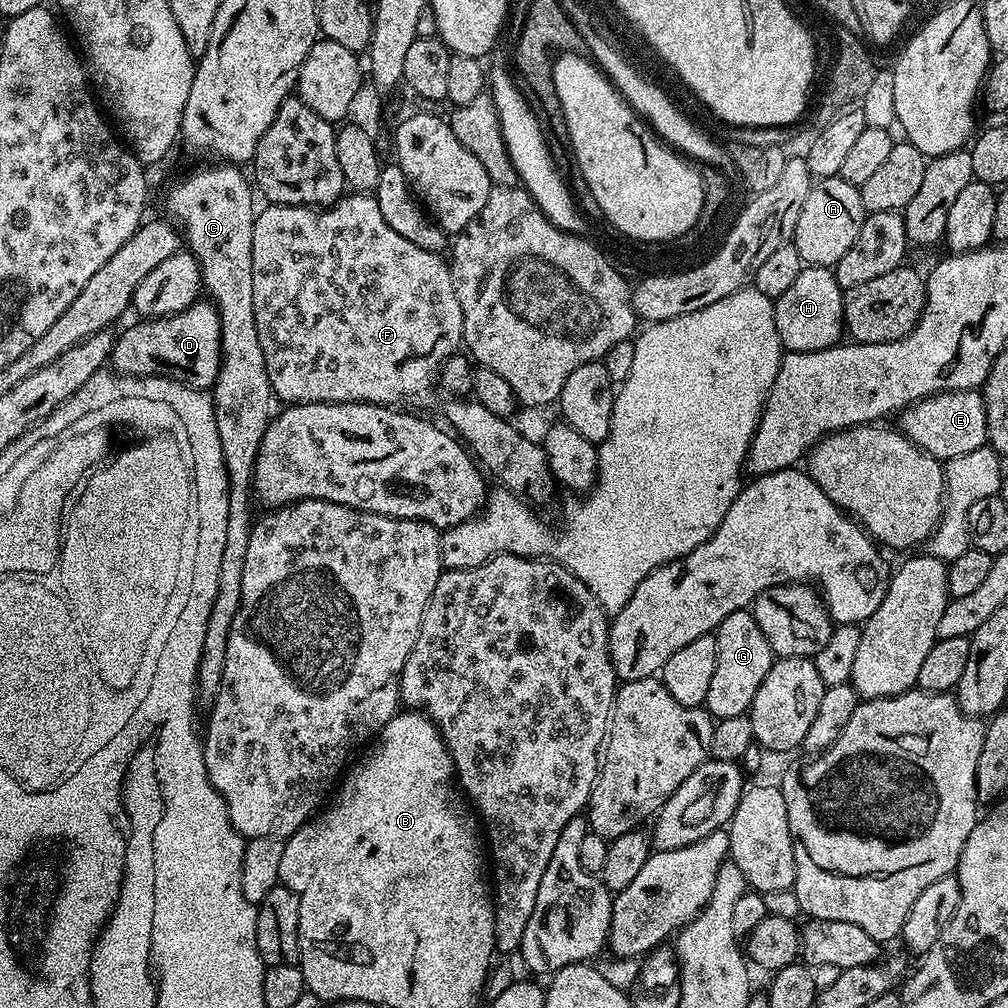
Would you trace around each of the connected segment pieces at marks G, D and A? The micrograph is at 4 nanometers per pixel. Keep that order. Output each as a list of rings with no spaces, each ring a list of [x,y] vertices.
[[[748,610],[730,614],[716,628],[714,635],[718,662],[714,666],[710,690],[706,690],[703,707],[716,720],[743,716],[751,709],[754,694],[758,694],[758,686],[762,686],[762,678],[766,678],[770,670],[774,659],[772,647],[770,642],[766,642],[766,634],[758,630],[758,622]]]
[[[197,302],[173,316],[144,318],[112,341],[110,364],[121,376],[163,374],[187,388],[211,389],[220,369],[220,315],[211,302]]]
[[[839,175],[825,180],[816,180],[806,202],[802,202],[802,214],[798,214],[798,226],[794,243],[798,254],[808,266],[834,266],[854,246],[858,230],[866,213],[862,206],[860,189],[855,184],[846,182]]]

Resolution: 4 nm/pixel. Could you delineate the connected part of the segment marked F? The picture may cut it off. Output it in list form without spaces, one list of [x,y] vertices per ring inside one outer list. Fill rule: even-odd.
[[[352,192],[327,206],[307,204],[268,204],[255,213],[252,225],[252,273],[254,274],[254,322],[262,354],[266,358],[266,374],[270,378],[273,397],[289,404],[386,404],[389,406],[416,406],[438,384],[444,361],[461,347],[464,339],[462,306],[454,294],[452,269],[449,261],[439,252],[422,250],[402,234],[397,234],[382,218],[375,195]]]

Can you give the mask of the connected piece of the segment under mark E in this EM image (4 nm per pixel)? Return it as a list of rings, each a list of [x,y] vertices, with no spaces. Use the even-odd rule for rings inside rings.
[[[979,391],[970,392],[937,392],[912,404],[899,413],[899,431],[904,433],[935,460],[947,462],[962,454],[970,454],[970,450],[978,450],[988,444],[986,430],[986,406],[984,397]]]

